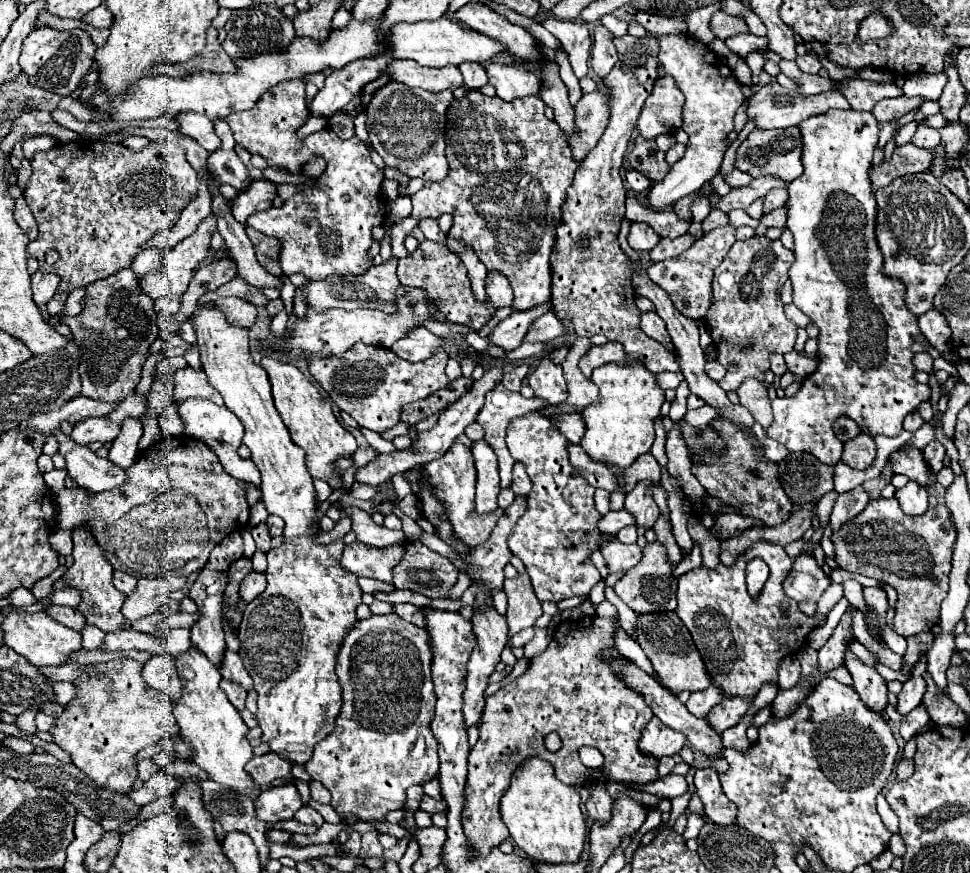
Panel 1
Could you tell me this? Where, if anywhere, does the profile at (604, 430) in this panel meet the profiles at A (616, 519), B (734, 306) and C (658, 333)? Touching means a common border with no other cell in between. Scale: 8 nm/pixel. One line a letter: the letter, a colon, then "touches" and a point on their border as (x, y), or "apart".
A: apart
B: apart
C: apart

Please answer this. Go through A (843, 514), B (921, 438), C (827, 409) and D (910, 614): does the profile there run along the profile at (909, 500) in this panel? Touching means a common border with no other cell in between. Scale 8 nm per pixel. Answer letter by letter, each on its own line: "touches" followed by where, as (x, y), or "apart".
A: apart
B: apart
C: apart
D: touches (906, 513)

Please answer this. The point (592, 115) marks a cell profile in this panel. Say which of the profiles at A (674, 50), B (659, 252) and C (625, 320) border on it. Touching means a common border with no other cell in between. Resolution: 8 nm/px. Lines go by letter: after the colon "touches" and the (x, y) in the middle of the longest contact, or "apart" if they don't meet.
A: apart
B: apart
C: touches (605, 126)

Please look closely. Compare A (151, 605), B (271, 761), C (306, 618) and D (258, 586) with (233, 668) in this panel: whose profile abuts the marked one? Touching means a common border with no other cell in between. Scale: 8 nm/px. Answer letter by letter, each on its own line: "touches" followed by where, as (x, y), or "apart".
A: apart
B: apart
C: touches (246, 669)
D: apart

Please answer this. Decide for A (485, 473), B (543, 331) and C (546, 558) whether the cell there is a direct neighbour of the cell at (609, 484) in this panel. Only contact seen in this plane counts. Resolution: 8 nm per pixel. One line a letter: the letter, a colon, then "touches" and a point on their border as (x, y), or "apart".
A: apart
B: apart
C: touches (578, 470)

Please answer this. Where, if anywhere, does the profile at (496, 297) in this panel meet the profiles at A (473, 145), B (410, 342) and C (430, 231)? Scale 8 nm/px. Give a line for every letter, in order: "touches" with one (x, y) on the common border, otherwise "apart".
A: touches (508, 282)
B: apart
C: apart

